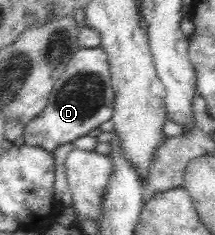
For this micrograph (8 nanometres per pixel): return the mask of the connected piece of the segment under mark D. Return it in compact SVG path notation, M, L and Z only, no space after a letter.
M100 47L80 48L74 52L66 71L56 80L44 111L23 129L25 145L54 154L64 144L74 144L79 137L110 121L113 116L115 91L111 82L106 50Z

